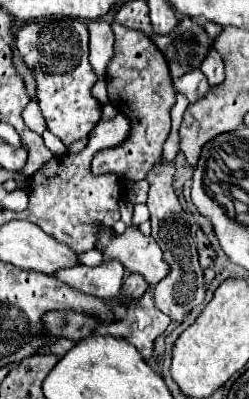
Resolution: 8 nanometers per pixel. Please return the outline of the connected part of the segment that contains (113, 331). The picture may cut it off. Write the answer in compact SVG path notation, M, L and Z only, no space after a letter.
M145 292L137 302L127 306L127 314L123 320L113 320L111 324L103 324L97 328L97 334L121 336L131 342L143 358L149 358L153 352L153 342L165 328L171 324L171 318L159 308L155 308L155 300L151 292Z

